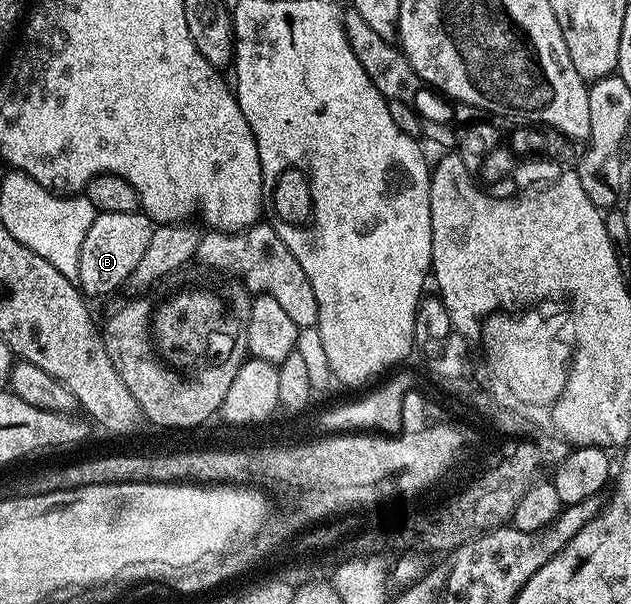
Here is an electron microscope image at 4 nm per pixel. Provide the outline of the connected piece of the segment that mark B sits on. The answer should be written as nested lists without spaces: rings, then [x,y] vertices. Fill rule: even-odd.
[[[96,212],[93,227],[81,243],[81,264],[78,265],[80,290],[88,298],[103,297],[114,289],[130,282],[137,263],[149,251],[149,239],[153,239],[156,226],[146,213],[100,213]],[[91,296],[91,297],[90,297]]]

